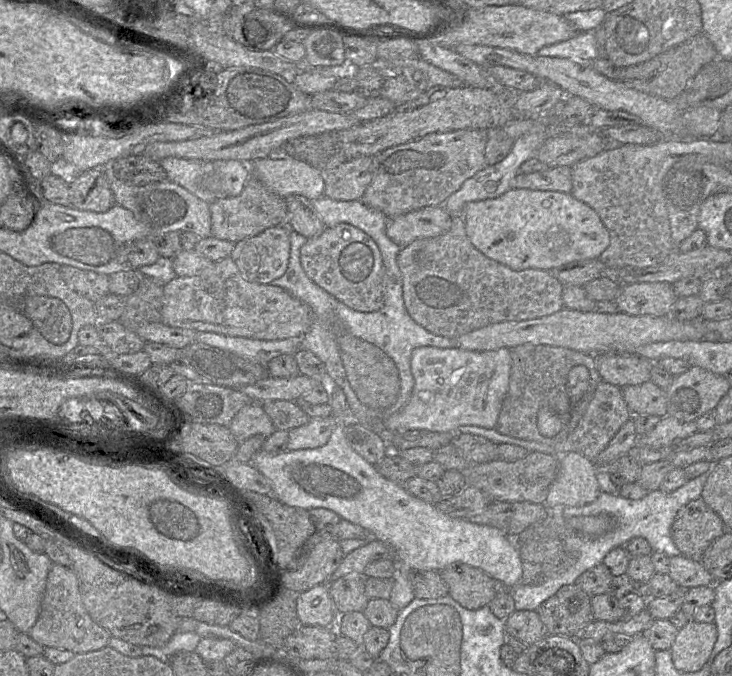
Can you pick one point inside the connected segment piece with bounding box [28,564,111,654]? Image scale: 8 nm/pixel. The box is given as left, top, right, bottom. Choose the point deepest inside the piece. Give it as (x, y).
(63, 622)

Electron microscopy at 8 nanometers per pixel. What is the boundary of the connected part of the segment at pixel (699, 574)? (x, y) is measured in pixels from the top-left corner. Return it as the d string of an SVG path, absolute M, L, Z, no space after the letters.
M682 555L670 557L668 575L683 589L712 586L715 583L701 561Z

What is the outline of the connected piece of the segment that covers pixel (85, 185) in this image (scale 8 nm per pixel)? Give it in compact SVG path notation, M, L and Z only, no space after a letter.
M103 168L78 174L69 189L71 206L78 210L103 213L115 204Z

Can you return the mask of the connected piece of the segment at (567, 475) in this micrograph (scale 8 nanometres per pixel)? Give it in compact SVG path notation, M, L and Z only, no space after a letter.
M575 452L559 457L559 468L544 505L551 511L593 502L599 492L595 463Z

